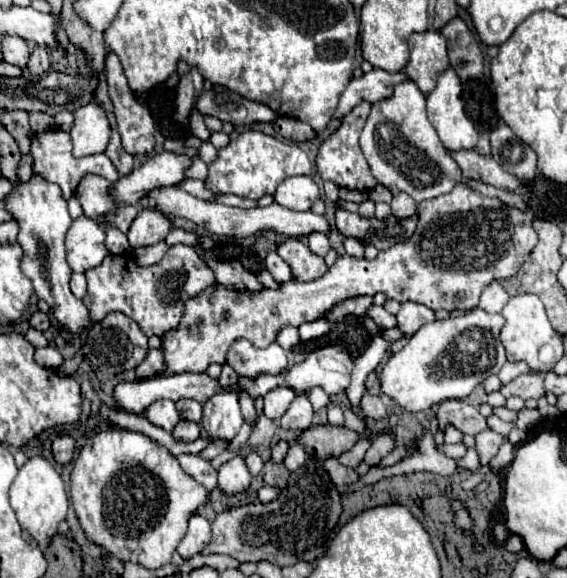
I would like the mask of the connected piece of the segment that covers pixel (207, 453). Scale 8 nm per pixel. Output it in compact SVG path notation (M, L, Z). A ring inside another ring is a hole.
M216 439L216 441L208 443L208 447L206 447L200 455L202 455L202 457L206 457L206 459L210 461L210 459L214 459L218 453L222 453L222 451L224 451L224 447L226 447L226 441L224 441L224 439Z

